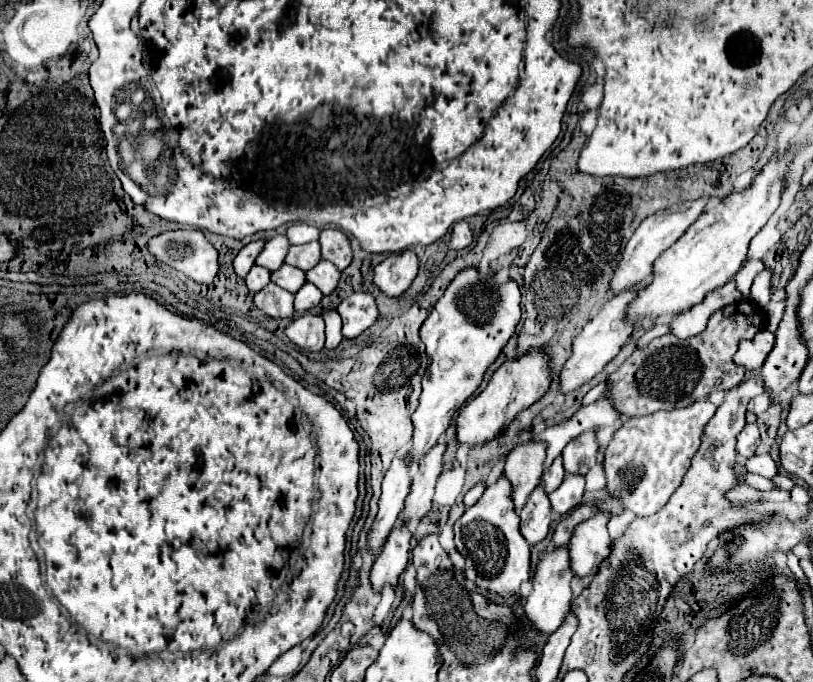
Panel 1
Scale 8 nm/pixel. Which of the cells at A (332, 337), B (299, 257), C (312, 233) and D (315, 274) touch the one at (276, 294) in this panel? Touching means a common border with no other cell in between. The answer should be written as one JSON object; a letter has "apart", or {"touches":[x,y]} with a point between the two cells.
{"A":"apart","B":"apart","C":"apart","D":"apart"}

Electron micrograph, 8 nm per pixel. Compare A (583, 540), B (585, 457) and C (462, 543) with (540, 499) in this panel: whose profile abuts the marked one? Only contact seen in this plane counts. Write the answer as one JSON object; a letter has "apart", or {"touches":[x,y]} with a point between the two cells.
{"A":"apart","B":"apart","C":{"touches":[521,532]}}

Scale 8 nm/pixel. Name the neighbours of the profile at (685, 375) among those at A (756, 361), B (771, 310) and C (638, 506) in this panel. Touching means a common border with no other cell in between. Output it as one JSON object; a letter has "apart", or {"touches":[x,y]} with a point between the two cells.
{"A":{"touches":[737,348]},"B":{"touches":[764,317]},"C":{"touches":[665,409]}}

